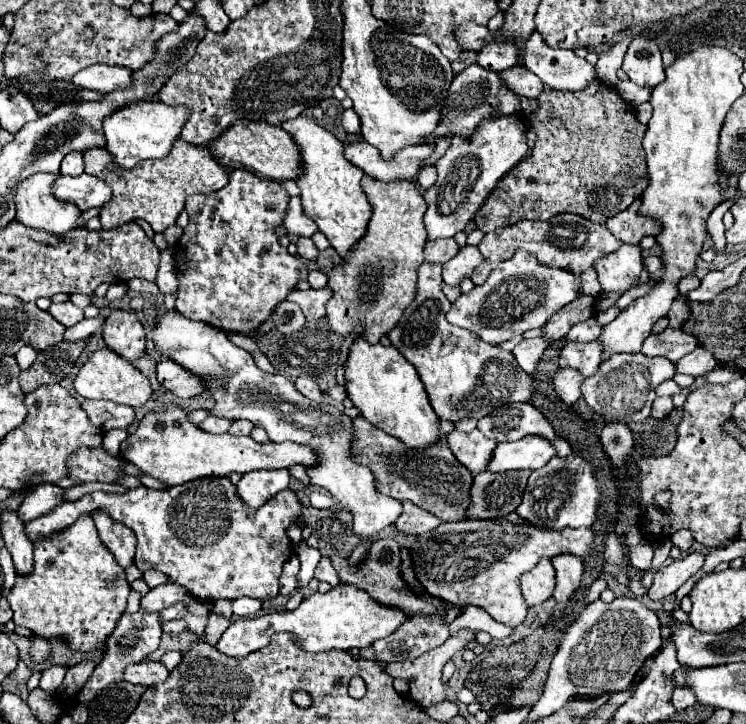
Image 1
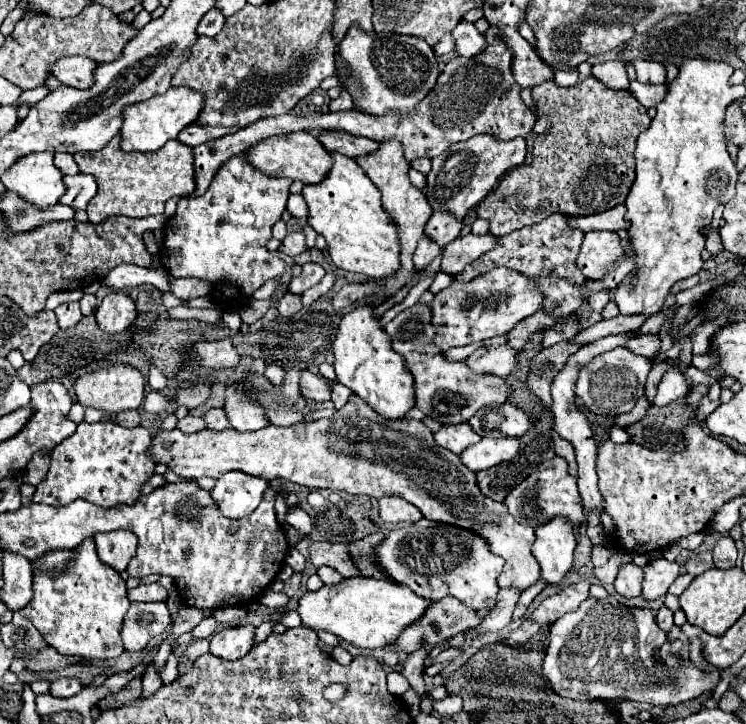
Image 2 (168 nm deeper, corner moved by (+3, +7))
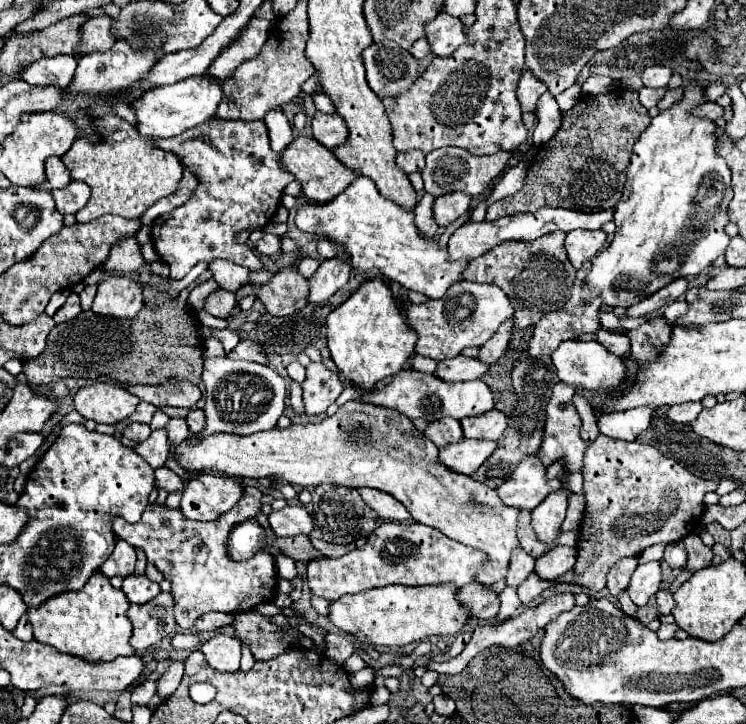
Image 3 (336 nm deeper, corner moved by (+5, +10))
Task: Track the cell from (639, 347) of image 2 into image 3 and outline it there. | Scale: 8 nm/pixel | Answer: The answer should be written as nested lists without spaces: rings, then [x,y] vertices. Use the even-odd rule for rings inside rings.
[[[601,328],[595,334],[595,340],[601,342],[607,350],[611,350],[617,356],[625,356],[631,350],[631,340],[629,340],[627,334],[615,334],[615,332],[607,332],[607,330]]]

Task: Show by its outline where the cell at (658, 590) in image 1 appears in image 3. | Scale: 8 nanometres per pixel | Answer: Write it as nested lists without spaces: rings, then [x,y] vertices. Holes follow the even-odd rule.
[[[659,562],[639,564],[629,582],[629,596],[637,606],[645,606],[649,598],[657,594],[659,586],[661,586],[661,564]]]

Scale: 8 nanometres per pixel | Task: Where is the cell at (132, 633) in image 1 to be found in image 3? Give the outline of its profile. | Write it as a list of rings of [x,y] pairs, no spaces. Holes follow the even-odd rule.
[[[161,592],[147,604],[131,604],[127,616],[133,624],[131,646],[137,654],[143,654],[151,644],[169,636],[175,628],[173,618],[173,596]]]

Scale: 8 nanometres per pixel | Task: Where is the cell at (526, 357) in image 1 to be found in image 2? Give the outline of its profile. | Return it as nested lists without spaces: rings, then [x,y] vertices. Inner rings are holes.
[[[509,345],[479,347],[465,359],[465,365],[479,375],[507,377],[517,363],[517,353]]]

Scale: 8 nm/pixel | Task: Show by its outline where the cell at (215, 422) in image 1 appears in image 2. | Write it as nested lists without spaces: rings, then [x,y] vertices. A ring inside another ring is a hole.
[[[183,417],[177,421],[177,429],[181,429],[183,433],[197,433],[201,429],[205,429],[205,423],[203,423],[203,417]]]

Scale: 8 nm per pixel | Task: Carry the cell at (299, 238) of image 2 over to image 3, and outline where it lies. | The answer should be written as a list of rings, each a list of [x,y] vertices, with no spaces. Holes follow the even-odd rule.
[[[265,232],[265,236],[255,244],[257,250],[265,256],[275,256],[281,252],[281,236],[275,236],[275,234],[269,234]]]

